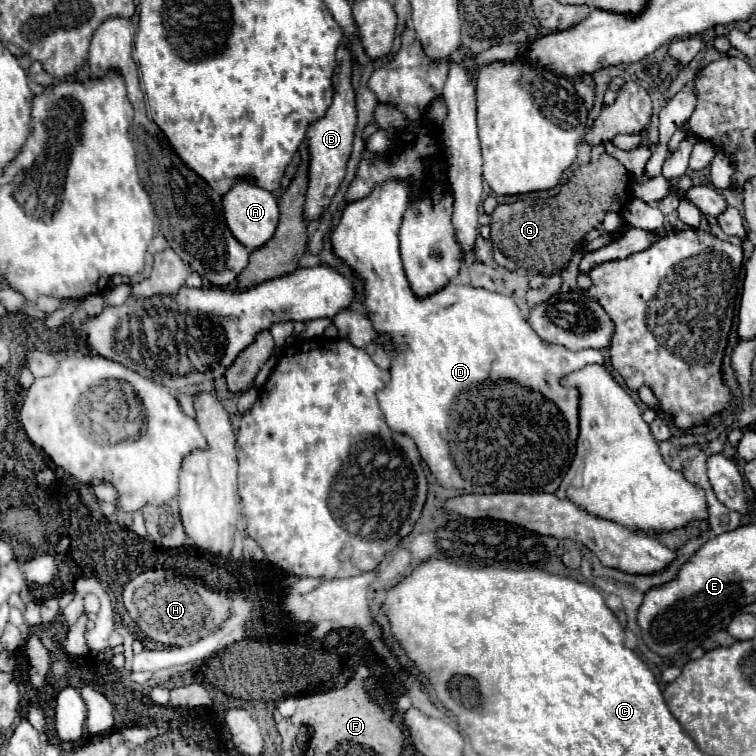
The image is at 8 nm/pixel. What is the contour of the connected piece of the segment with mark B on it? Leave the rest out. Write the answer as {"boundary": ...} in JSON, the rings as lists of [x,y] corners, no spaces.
{"boundary":[[[340,44],[336,50],[336,72],[334,72],[334,100],[326,114],[310,124],[306,142],[310,148],[310,184],[306,192],[306,220],[316,220],[328,208],[332,196],[336,194],[344,172],[346,162],[352,152],[356,128],[356,102],[354,102],[354,88],[352,88],[352,54],[346,44]]]}

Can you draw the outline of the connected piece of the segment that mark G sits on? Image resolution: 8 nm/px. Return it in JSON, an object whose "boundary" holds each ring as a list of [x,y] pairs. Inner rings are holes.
{"boundary":[[[602,154],[598,160],[592,160],[570,176],[570,180],[560,188],[560,192],[552,198],[540,200],[540,202],[524,202],[518,200],[514,204],[498,204],[496,210],[492,212],[492,244],[500,248],[500,252],[508,258],[512,258],[520,268],[524,268],[530,274],[542,274],[550,276],[560,272],[562,268],[568,266],[568,262],[574,256],[576,246],[584,240],[584,236],[598,228],[606,216],[608,210],[622,210],[624,204],[628,202],[628,170],[610,154]]]}

